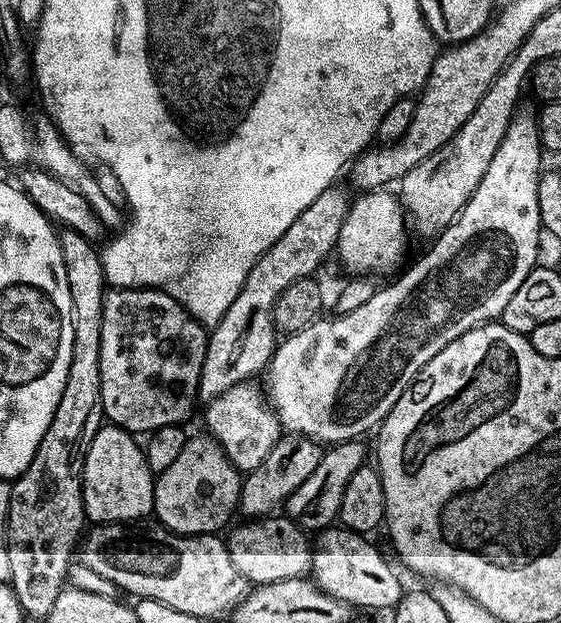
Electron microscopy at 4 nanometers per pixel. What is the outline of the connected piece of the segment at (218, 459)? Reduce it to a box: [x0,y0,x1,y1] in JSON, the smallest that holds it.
[153,435,243,534]

